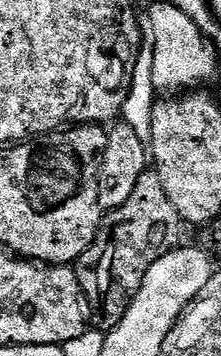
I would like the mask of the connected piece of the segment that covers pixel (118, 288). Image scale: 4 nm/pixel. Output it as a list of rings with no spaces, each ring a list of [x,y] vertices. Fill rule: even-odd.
[[[147,170],[140,174],[128,202],[124,206],[107,211],[102,217],[96,238],[88,250],[76,262],[76,271],[80,286],[90,303],[92,324],[95,329],[115,328],[128,314],[132,298],[144,282],[144,274],[166,252],[175,247],[180,217],[172,198],[164,191],[164,182],[160,182],[157,171]]]

